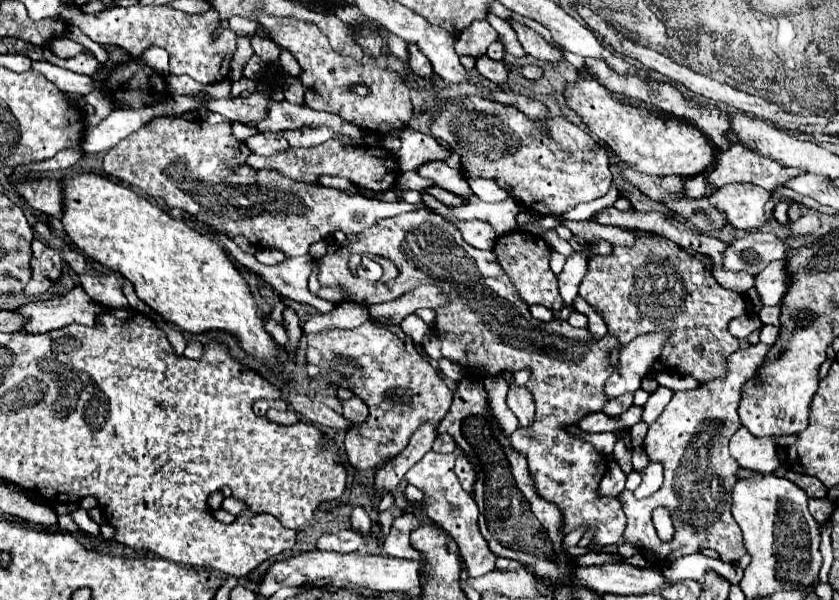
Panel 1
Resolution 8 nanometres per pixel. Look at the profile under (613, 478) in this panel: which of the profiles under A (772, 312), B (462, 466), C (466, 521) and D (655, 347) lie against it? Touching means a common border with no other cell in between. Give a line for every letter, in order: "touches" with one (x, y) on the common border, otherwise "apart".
A: apart
B: apart
C: apart
D: apart

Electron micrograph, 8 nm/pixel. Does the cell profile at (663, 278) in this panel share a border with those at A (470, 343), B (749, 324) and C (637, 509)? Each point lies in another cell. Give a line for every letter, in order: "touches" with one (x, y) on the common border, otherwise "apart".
A: touches (615, 337)
B: touches (729, 323)
C: touches (725, 370)

